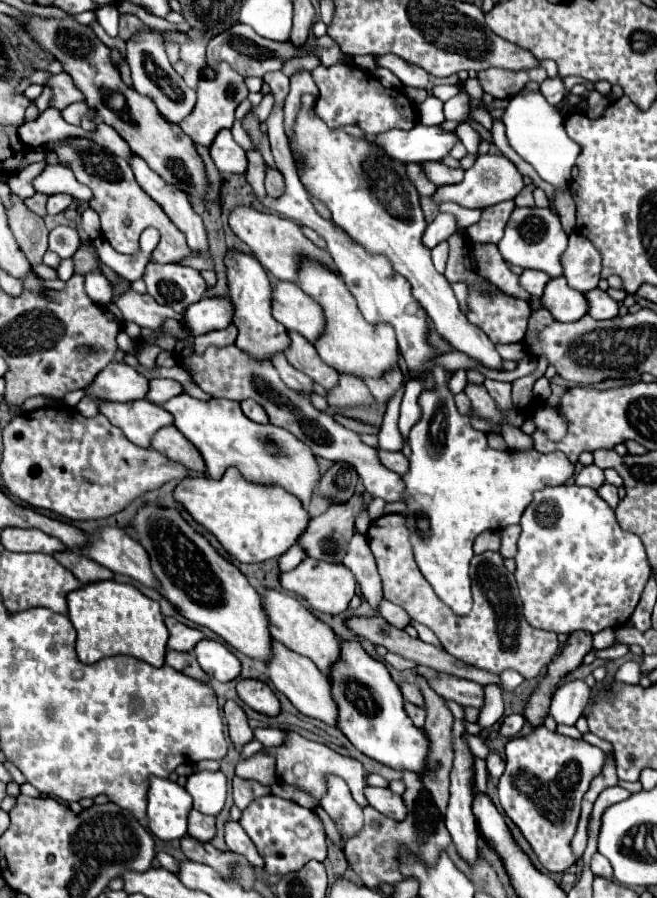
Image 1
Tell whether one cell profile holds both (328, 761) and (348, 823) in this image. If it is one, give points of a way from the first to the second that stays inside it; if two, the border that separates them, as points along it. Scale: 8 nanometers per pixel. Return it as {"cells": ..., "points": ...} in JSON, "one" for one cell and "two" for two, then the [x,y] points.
{"cells":"two","points":[[320,800],[326,793],[325,775],[333,774],[341,777],[341,779],[345,781],[345,783],[349,786],[353,799],[363,808]]}

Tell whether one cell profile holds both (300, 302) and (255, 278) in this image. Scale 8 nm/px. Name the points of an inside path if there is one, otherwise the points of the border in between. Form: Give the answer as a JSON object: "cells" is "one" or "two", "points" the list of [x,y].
{"cells":"two","points":[[273,281],[271,293],[272,314],[273,317],[277,321],[279,321],[279,323],[282,323],[285,326],[285,329],[288,329],[288,331]]}

